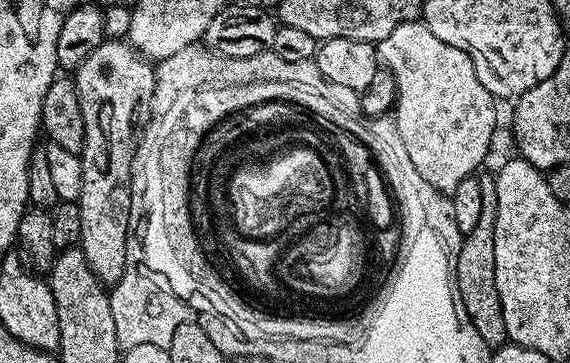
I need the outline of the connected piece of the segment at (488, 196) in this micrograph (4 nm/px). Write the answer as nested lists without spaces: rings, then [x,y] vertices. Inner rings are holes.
[[[483,172],[478,177],[480,183],[480,196],[482,200],[482,213],[480,219],[476,222],[476,227],[472,231],[465,233],[460,247],[460,255],[456,259],[456,283],[458,284],[458,300],[460,302],[461,312],[470,320],[472,327],[476,327],[480,339],[491,347],[507,344],[506,328],[504,327],[504,311],[500,307],[500,295],[496,295],[496,183],[494,182],[494,173]]]

